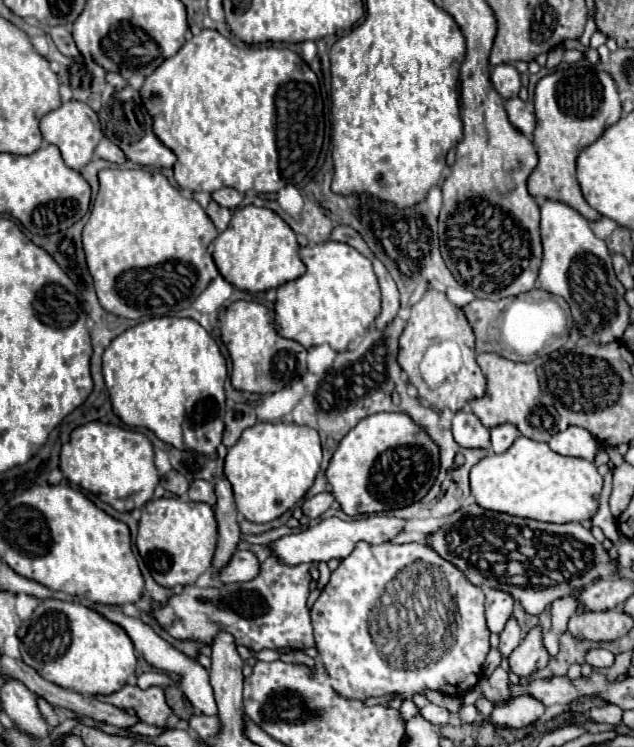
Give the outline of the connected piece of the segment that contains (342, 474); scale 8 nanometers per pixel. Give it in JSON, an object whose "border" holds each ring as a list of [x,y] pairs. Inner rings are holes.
{"border":[[[375,413],[359,421],[341,439],[327,467],[331,493],[351,517],[393,511],[421,501],[437,473],[439,447],[407,413]]]}

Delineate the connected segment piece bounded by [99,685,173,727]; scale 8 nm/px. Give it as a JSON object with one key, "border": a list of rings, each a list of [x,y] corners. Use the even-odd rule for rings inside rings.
{"border":[[[125,685],[121,691],[111,695],[99,695],[99,699],[111,701],[121,709],[133,709],[143,723],[155,727],[165,727],[167,719],[173,715],[161,687],[149,687],[143,691],[137,685]]]}

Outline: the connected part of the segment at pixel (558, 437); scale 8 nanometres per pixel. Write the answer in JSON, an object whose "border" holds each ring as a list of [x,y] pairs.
{"border":[[[569,427],[549,439],[549,447],[559,455],[581,457],[593,461],[597,455],[597,439],[581,427]]]}

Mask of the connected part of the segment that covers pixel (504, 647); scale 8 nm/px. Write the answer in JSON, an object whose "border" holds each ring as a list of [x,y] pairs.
{"border":[[[509,617],[505,629],[501,631],[501,643],[499,643],[501,653],[505,657],[509,657],[511,651],[521,643],[521,637],[523,637],[523,633],[521,633],[521,627],[517,625],[517,619],[515,617]]]}

